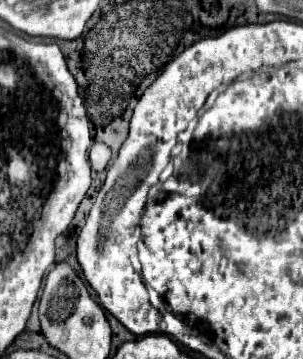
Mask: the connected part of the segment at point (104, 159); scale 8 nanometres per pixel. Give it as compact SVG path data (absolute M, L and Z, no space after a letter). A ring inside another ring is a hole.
M94 142L90 148L90 164L94 170L104 170L112 158L112 150L104 142Z

